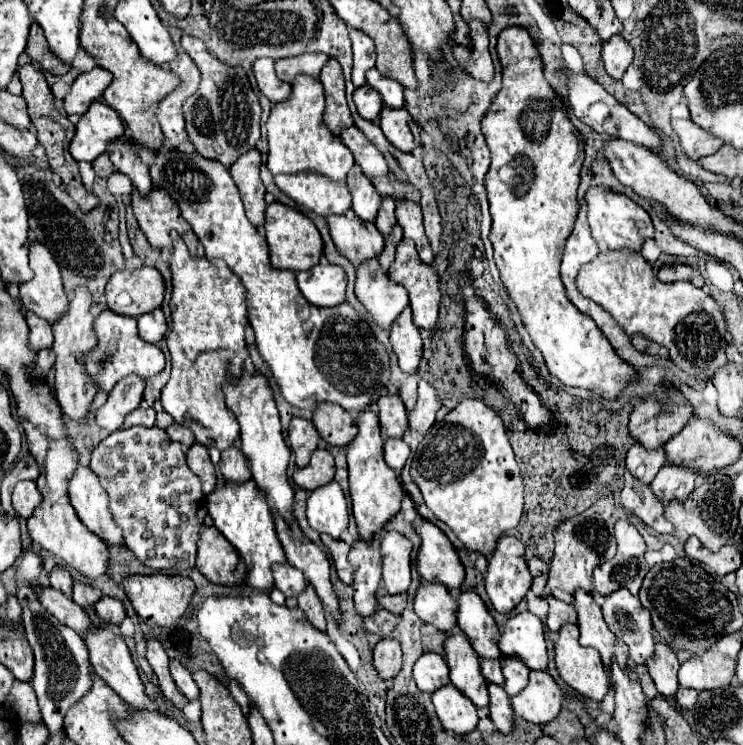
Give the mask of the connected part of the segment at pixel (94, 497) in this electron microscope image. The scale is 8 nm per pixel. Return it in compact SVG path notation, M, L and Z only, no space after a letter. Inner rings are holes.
M77 464L69 480L69 500L79 520L107 544L123 544L121 530L113 524L107 492L89 466Z

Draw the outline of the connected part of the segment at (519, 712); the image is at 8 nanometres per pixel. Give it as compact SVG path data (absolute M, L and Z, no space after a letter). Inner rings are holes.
M531 672L527 688L511 698L515 716L533 724L551 722L559 714L561 702L563 692L547 672Z

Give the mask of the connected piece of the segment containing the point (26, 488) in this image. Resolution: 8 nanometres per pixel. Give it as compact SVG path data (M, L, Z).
M23 480L23 482L17 482L17 486L13 488L13 508L17 510L19 516L23 518L29 518L31 512L41 504L41 496L39 496L39 490L37 490L37 484L33 480Z

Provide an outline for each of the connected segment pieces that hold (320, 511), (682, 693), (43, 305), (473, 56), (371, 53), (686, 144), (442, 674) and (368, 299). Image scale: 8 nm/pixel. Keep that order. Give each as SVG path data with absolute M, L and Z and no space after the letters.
M329 482L311 492L307 500L307 520L313 530L329 534L335 540L347 530L347 500L337 482Z
M679 688L677 694L675 694L677 702L681 708L685 710L693 710L695 708L695 702L697 702L697 690L691 690L691 688Z
M37 240L29 242L29 260L35 276L19 284L21 302L29 312L45 318L47 322L55 322L59 314L67 310L67 296L61 284L59 266L47 246Z
M473 20L469 24L471 28L471 46L459 46L455 44L455 60L459 66L471 74L479 82L491 82L493 80L493 60L489 54L489 40L487 40L487 28L483 22Z
M351 30L351 42L353 42L353 84L355 88L361 88L367 82L365 80L367 70L375 68L375 46L371 38L359 30Z
M689 118L687 120L671 120L671 126L673 126L675 134L679 136L679 144L681 144L683 154L689 160L699 160L703 156L709 156L723 146L719 138L701 130Z
M427 652L415 662L413 678L415 678L415 684L419 690L431 694L437 688L449 684L449 668L447 668L443 656L439 656L435 652Z
M367 260L357 268L355 296L369 312L371 322L387 332L409 304L407 290L393 284L387 274L381 272L377 260Z

